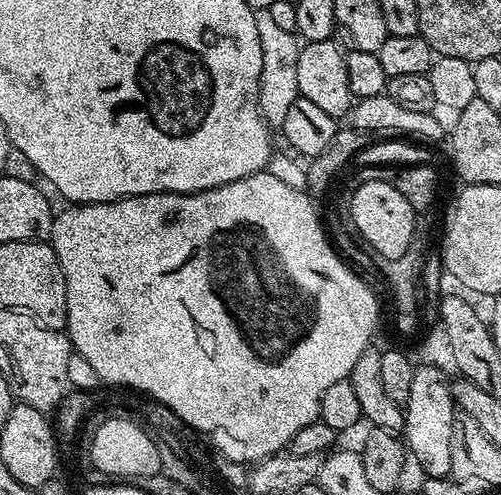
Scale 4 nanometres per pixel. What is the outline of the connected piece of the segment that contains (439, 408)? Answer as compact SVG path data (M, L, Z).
M420 364L413 375L413 387L409 387L409 399L403 414L401 437L405 442L405 448L413 458L414 464L416 461L424 469L427 477L450 478L451 475L449 455L453 451L453 427L457 416L457 406L451 397L450 384L446 380L443 382L443 376L445 376L444 370Z

